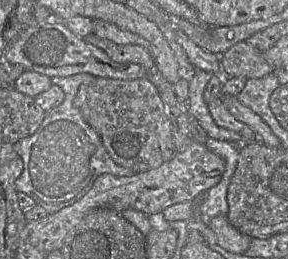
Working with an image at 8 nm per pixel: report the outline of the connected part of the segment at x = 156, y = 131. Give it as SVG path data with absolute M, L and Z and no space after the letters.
M96 76L95 81L79 86L73 105L100 135L111 158L136 173L157 168L177 153L165 105L146 76L132 80Z

